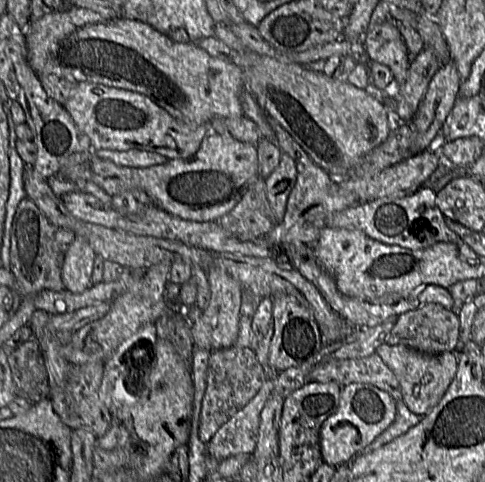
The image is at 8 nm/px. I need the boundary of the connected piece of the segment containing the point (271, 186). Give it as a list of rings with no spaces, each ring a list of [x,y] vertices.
[[[280,150],[279,165],[264,179],[268,201],[279,221],[284,217],[285,199],[291,190],[288,178],[294,178],[295,175],[295,161]]]

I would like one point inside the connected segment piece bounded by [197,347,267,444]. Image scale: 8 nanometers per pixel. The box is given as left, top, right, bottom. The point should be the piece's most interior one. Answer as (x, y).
(234, 376)

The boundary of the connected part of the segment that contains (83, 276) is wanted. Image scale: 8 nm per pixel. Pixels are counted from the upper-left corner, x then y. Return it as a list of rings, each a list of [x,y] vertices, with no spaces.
[[[76,235],[67,249],[62,266],[62,281],[66,291],[76,294],[92,287],[91,276],[97,257],[88,241]]]

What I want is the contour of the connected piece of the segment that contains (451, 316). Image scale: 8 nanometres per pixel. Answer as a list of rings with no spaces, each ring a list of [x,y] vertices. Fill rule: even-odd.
[[[427,304],[422,308],[399,315],[385,344],[405,345],[422,353],[437,355],[443,352],[454,352],[459,339],[460,320],[457,313],[439,304]]]

